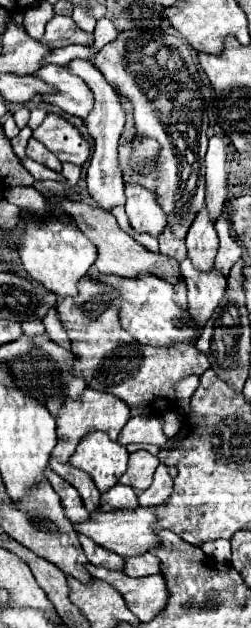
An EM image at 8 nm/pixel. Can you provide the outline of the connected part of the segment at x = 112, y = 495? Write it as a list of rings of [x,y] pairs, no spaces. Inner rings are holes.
[[[113,485],[107,489],[107,493],[101,493],[101,511],[113,511],[113,509],[135,509],[137,507],[137,495],[131,487],[127,485]]]

